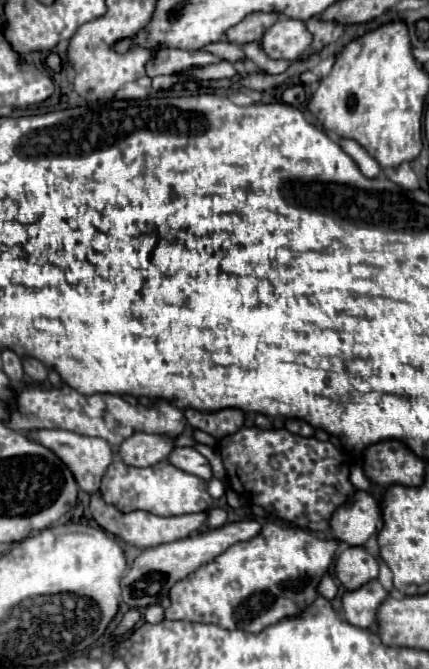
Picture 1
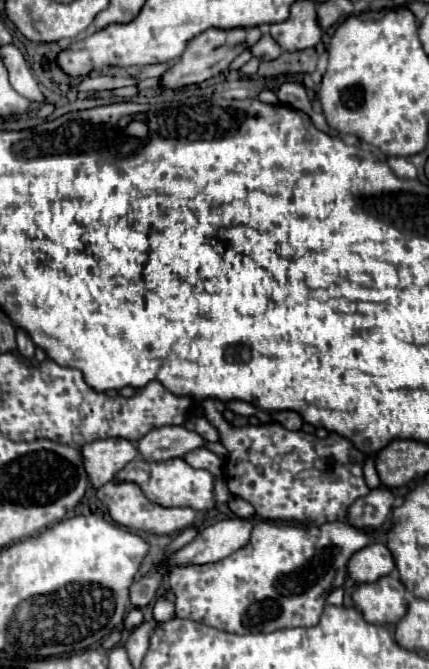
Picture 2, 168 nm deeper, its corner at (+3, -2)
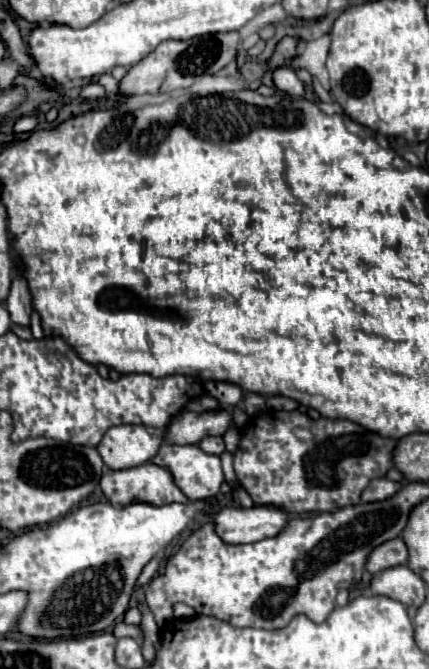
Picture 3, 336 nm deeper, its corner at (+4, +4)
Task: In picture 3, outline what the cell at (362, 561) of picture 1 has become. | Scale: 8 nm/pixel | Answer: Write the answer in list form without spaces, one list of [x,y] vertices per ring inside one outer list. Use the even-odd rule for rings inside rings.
[[[394,538],[394,540],[378,546],[378,550],[370,552],[370,558],[366,560],[366,570],[370,574],[378,574],[386,568],[406,564],[406,558],[408,558],[406,544],[402,542],[402,538]]]

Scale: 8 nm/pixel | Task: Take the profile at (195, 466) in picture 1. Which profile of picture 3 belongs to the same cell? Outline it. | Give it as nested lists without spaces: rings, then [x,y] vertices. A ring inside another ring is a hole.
[[[208,436],[208,438],[204,438],[204,440],[198,444],[198,448],[200,448],[202,452],[206,452],[206,454],[220,456],[220,454],[224,452],[224,442],[222,442],[220,436]]]

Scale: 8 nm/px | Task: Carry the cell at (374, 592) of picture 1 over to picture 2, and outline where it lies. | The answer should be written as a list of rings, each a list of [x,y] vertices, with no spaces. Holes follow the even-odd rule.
[[[397,574],[361,584],[353,594],[355,606],[371,624],[397,624],[407,612],[407,590]]]

